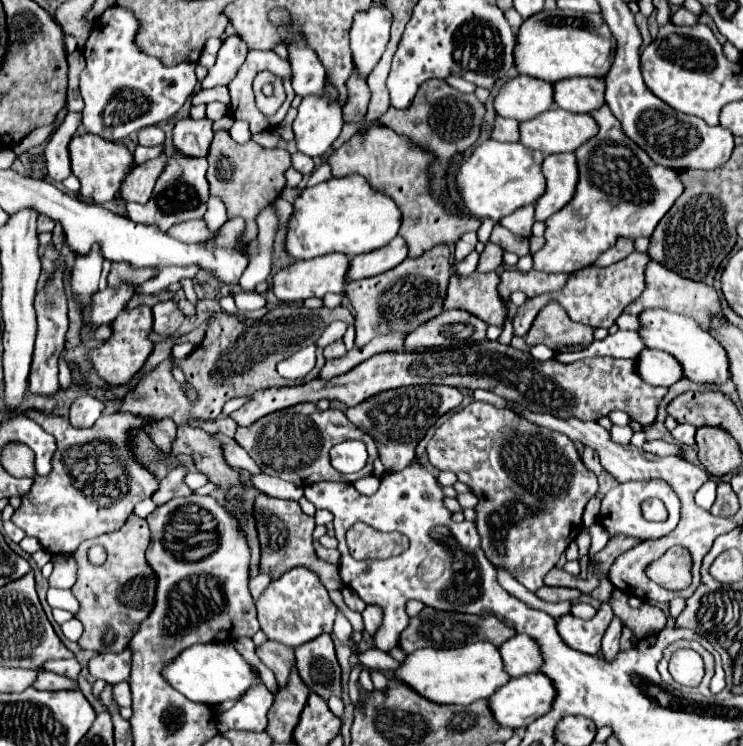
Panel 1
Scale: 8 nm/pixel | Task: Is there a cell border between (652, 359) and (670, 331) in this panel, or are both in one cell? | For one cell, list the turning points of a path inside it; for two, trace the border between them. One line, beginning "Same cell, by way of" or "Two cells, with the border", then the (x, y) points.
Two cells, with the border (646, 347), (669, 352), (681, 364), (684, 375)

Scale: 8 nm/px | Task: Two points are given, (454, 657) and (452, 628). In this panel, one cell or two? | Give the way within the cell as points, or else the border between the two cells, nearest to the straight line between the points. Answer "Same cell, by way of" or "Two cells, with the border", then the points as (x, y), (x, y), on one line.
Two cells, with the border (406, 655), (412, 654), (415, 650), (421, 648), (460, 648), (465, 644), (470, 644), (478, 641), (491, 642), (491, 644), (494, 644), (498, 647)

